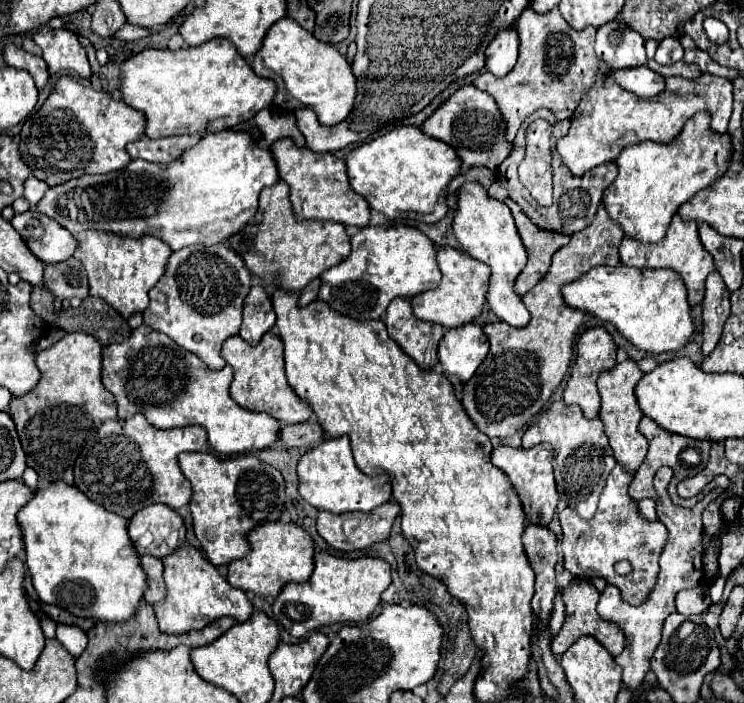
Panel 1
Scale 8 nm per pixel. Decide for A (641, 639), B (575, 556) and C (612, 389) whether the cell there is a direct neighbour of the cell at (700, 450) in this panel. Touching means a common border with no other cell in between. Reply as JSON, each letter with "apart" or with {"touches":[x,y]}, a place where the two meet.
{"A":{"touches":[680,505]},"B":{"touches":[629,488]},"C":{"touches":[648,442]}}

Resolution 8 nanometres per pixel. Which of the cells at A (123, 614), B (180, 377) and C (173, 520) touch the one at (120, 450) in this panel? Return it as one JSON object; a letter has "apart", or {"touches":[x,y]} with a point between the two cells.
{"A":{"touches":[99,504]},"B":{"touches":[169,428]},"C":{"touches":[153,504]}}

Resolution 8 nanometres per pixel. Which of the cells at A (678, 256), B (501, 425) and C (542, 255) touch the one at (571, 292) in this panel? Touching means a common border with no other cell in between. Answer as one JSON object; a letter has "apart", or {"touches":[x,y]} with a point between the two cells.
{"A":{"touches":[668,268]},"B":{"touches":[576,279]},"C":"apart"}

